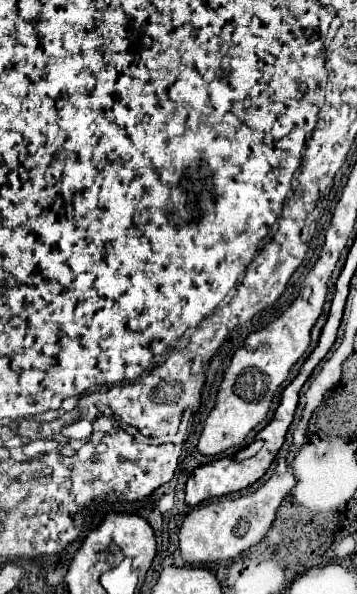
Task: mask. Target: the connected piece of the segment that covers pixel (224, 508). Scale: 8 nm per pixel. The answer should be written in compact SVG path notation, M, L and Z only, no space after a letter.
M278 461L272 477L256 489L252 495L242 497L220 497L212 503L204 503L192 509L192 513L186 515L182 527L180 527L180 555L182 559L192 565L208 565L216 561L234 559L246 549L254 547L272 527L272 521L276 519L276 511L282 503L282 499L296 487L296 475L292 473L292 465L288 461Z

